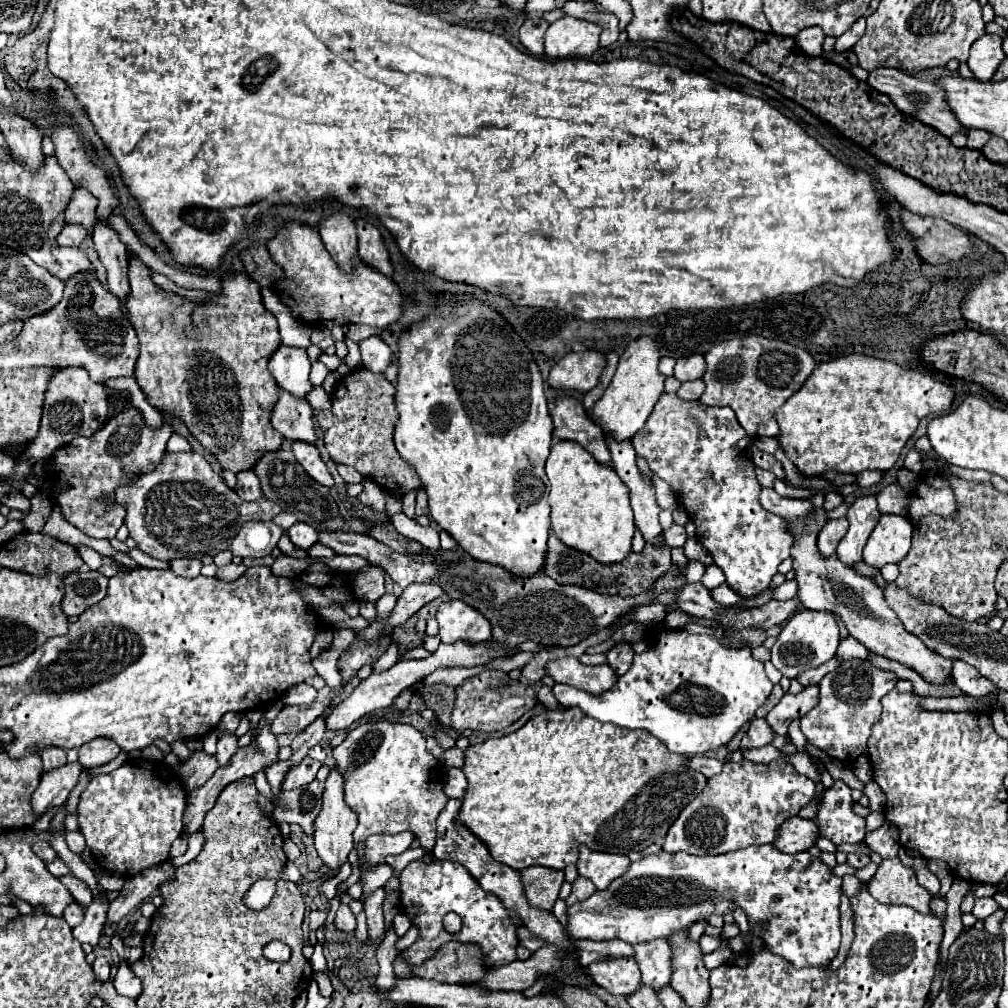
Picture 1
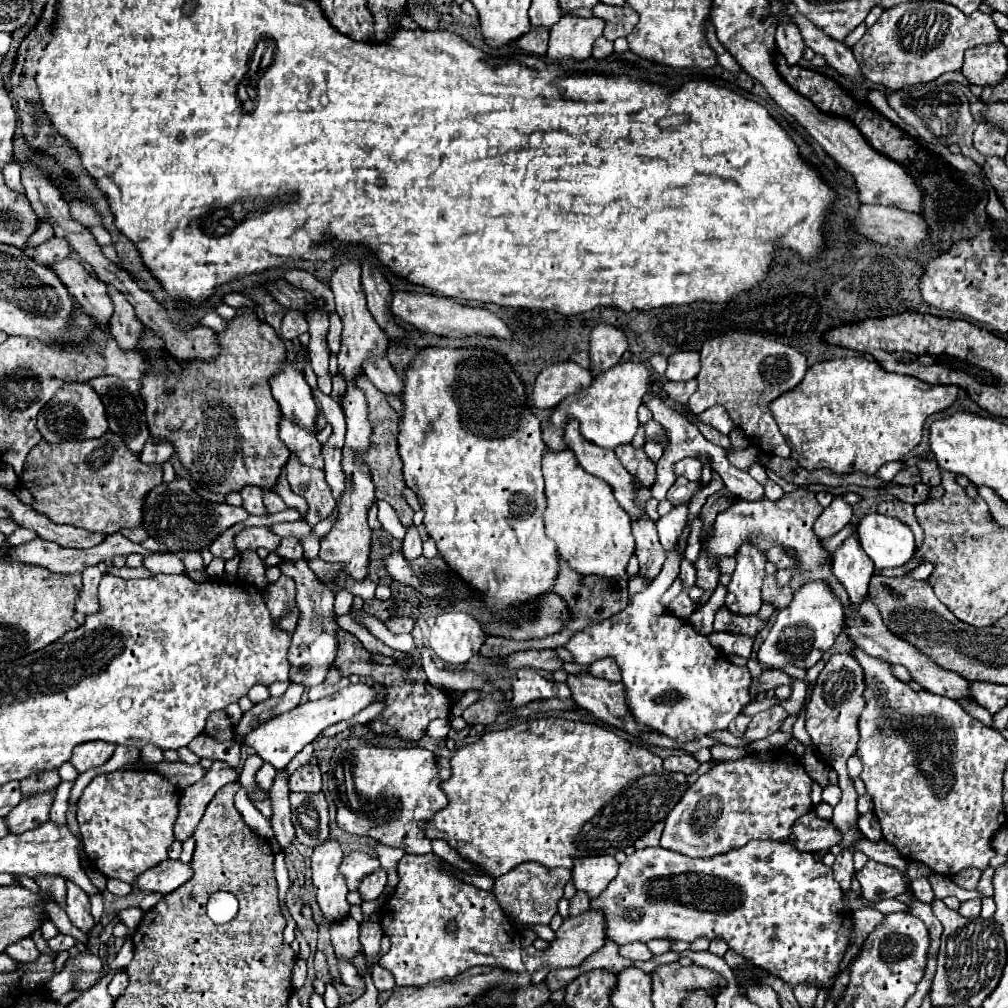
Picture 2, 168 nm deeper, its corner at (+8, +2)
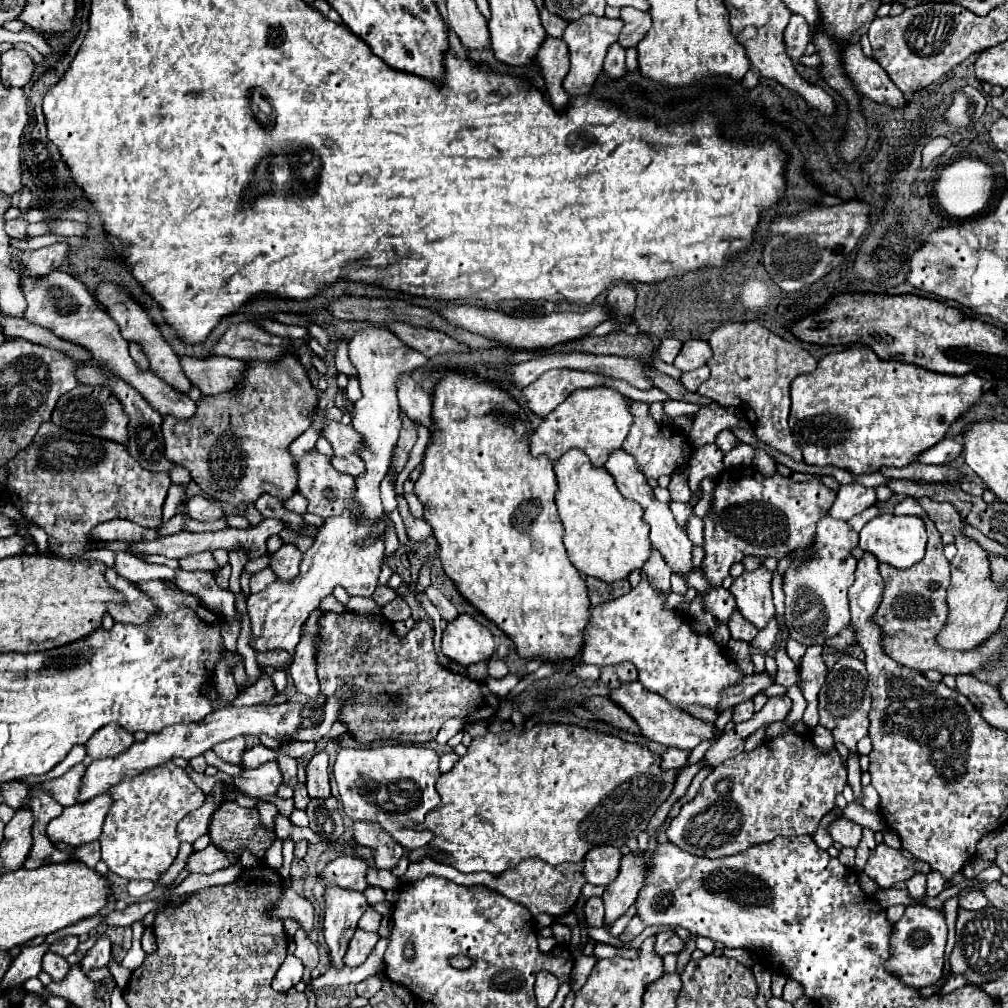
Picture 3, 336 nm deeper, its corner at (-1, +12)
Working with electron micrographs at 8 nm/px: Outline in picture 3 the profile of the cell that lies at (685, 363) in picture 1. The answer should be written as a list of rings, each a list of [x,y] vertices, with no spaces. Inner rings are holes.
[[[689,340],[683,344],[673,366],[679,368],[681,372],[689,372],[705,366],[709,358],[711,358],[711,346],[705,340]]]

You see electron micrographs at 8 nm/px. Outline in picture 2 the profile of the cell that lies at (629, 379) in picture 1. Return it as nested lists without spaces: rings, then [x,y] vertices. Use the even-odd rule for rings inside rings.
[[[622,360],[620,364],[608,368],[600,376],[596,376],[586,390],[566,396],[554,408],[552,416],[548,418],[550,426],[542,430],[542,440],[546,448],[552,452],[568,450],[568,444],[564,442],[564,428],[568,420],[578,420],[582,436],[600,448],[616,448],[620,444],[632,442],[632,436],[640,426],[636,412],[642,404],[642,396],[648,390],[648,386],[650,386],[650,370],[646,368],[646,364],[638,360]]]

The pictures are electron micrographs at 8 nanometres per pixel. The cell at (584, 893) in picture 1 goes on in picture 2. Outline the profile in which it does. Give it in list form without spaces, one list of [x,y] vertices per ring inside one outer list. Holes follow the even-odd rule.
[[[576,892],[576,896],[570,900],[570,916],[578,916],[590,908],[590,898],[584,892]]]

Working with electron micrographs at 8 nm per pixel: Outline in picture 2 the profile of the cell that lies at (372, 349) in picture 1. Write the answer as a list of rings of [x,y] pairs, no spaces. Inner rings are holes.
[[[374,356],[372,360],[368,360],[368,364],[364,364],[366,370],[366,378],[386,396],[398,396],[402,398],[402,390],[404,390],[404,382],[398,378],[398,374],[394,372],[394,368],[390,366],[386,356]]]

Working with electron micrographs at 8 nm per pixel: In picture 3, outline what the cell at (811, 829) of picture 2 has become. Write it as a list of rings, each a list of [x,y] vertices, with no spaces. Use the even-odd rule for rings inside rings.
[[[835,818],[831,824],[829,824],[829,836],[843,844],[843,846],[851,846],[851,848],[857,848],[859,840],[861,840],[861,826],[855,824],[853,820],[847,820],[847,818]]]

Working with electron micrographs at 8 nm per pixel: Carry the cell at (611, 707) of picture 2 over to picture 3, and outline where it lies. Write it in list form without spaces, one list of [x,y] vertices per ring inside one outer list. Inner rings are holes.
[[[639,680],[635,682],[627,682],[625,686],[617,686],[609,690],[609,700],[615,702],[621,710],[625,710],[639,726],[641,734],[653,742],[659,742],[663,746],[675,746],[675,748],[683,748],[683,750],[693,750],[701,740],[709,740],[713,738],[715,726],[709,722],[703,722],[687,712],[675,710],[669,702],[665,702],[665,698],[661,698],[659,694],[645,690],[641,686]]]

